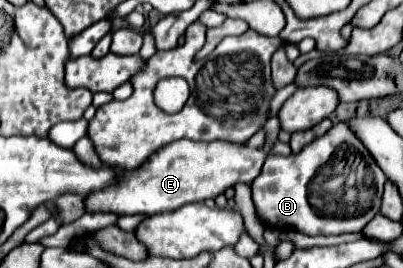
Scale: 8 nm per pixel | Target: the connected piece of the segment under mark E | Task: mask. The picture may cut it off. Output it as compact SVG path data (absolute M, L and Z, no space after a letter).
M181 140L165 146L133 172L123 172L123 178L117 186L99 190L85 198L87 212L115 212L115 214L161 214L173 212L183 204L203 202L207 198L217 198L225 194L227 188L235 188L235 184L251 184L263 164L265 150L251 148L247 144L213 140L213 142L193 142Z

